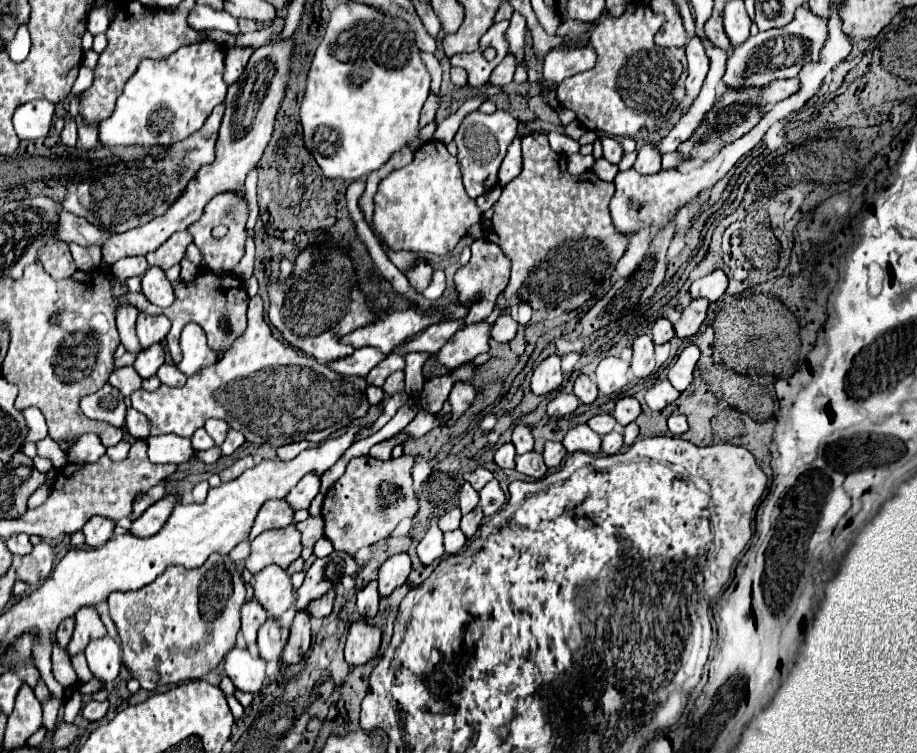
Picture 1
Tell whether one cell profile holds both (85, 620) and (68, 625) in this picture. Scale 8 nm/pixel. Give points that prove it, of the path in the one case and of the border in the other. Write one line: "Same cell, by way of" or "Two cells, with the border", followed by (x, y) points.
Two cells, with the border (65, 649), (67, 647), (67, 644), (71, 641), (75, 629), (74, 618)

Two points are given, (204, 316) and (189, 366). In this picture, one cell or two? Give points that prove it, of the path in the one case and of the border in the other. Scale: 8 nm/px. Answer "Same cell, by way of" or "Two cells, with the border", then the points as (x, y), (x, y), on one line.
Two cells, with the border (179, 366), (183, 359), (180, 347), (181, 332), (186, 325), (193, 322), (200, 325), (204, 330), (208, 345), (214, 351), (220, 353)

